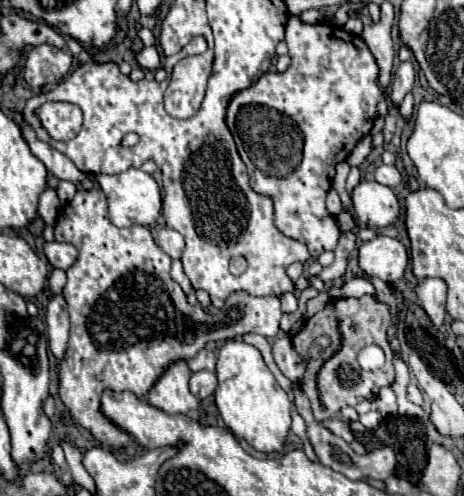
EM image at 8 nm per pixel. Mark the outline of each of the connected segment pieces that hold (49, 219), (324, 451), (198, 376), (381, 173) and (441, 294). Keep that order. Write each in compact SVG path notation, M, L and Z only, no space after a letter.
M46 188L46 192L40 196L38 216L44 220L44 224L48 224L48 226L54 226L58 212L60 212L60 202L58 202L56 190L52 190L52 188Z
M294 386L294 404L296 404L296 412L298 412L298 414L304 418L304 422L306 422L306 436L308 436L308 440L310 440L310 444L312 444L312 448L314 448L318 460L320 460L320 464L332 468L334 472L342 472L344 476L354 478L354 480L364 480L364 478L386 480L388 476L392 476L392 472L394 472L394 468L396 468L396 458L394 458L394 452L392 452L388 446L378 448L378 450L372 450L372 452L368 452L368 454L364 454L364 456L358 456L340 436L332 434L324 424L320 424L320 422L312 416L310 402L308 402L306 394L304 394L298 386Z
M200 370L200 372L194 372L190 376L190 392L198 400L208 400L214 394L216 386L218 386L218 380L216 380L216 374L214 372Z
M382 164L382 166L376 168L374 176L376 176L376 182L380 182L384 186L390 186L390 188L396 188L402 182L402 176L400 176L400 172L398 172L396 166Z
M422 278L416 284L416 294L418 294L418 306L426 310L434 326L442 326L444 316L446 316L446 282L442 278Z

